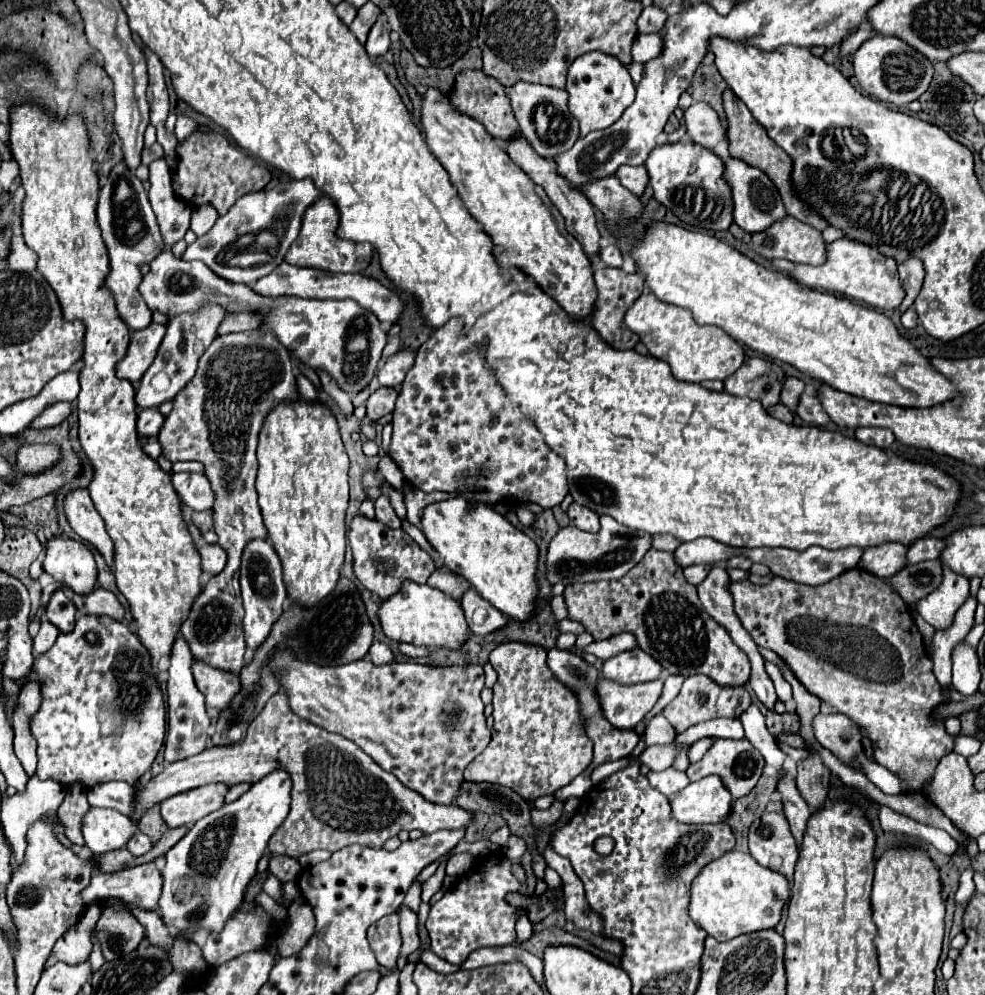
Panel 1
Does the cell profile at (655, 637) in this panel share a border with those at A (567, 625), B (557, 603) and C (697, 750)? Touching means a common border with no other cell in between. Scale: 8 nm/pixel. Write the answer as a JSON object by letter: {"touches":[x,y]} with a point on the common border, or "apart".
{"A":{"touches":[578,622]},"B":{"touches":[566,604]},"C":"apart"}

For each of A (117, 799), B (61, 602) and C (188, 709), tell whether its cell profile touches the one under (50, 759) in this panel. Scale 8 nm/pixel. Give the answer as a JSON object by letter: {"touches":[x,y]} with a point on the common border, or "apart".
{"A":{"touches":[110,781]},"B":{"touches":[73,626]},"C":{"touches":[165,725]}}

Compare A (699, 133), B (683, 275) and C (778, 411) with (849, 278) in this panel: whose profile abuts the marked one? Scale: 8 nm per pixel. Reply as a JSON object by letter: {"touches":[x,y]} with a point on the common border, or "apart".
{"A":"apart","B":{"touches":[798,281]},"C":"apart"}

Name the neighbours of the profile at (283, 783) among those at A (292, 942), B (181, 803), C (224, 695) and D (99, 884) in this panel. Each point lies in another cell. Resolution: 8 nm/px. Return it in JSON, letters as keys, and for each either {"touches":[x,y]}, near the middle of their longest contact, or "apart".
{"A":"apart","B":{"touches":[206,815]},"C":"apart","D":{"touches":[160,889]}}

